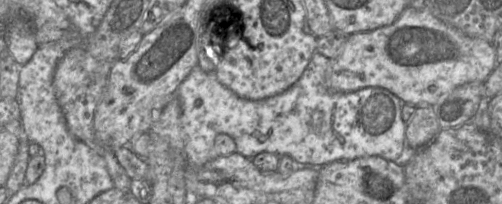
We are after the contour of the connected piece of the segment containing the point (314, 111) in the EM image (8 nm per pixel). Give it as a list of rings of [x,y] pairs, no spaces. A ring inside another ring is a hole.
[[[315,51],[310,59],[310,62],[304,70],[302,76],[286,91],[281,94],[262,99],[262,100],[247,100],[237,96],[230,89],[222,85],[216,78],[214,73],[207,73],[199,66],[195,66],[185,80],[179,85],[176,92],[181,105],[181,128],[183,131],[184,152],[186,155],[186,167],[199,169],[207,162],[219,156],[215,149],[215,138],[218,134],[224,133],[231,136],[236,145],[236,152],[244,157],[252,159],[261,152],[269,152],[277,154],[279,157],[283,155],[290,156],[300,167],[312,166],[320,168],[324,165],[335,161],[353,160],[361,157],[380,156],[384,159],[395,161],[399,158],[406,146],[405,130],[407,124],[403,121],[401,110],[404,102],[389,90],[381,87],[366,87],[353,92],[333,92],[325,85],[325,78],[330,59]]]

